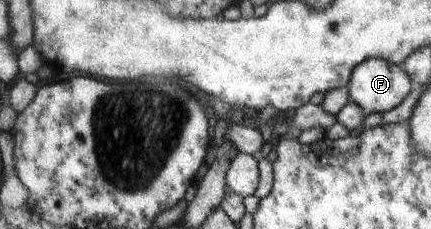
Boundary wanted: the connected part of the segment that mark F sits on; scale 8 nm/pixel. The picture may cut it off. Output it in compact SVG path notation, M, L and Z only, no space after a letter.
M370 58L363 61L352 70L352 76L346 86L349 100L358 104L364 115L381 113L393 110L399 106L403 99L411 92L412 83L410 75L402 66L385 62L383 59Z

